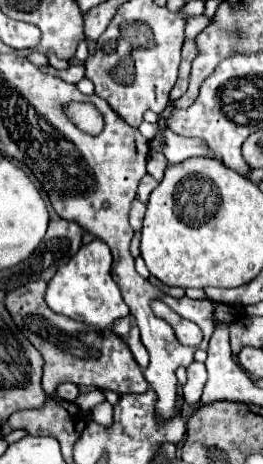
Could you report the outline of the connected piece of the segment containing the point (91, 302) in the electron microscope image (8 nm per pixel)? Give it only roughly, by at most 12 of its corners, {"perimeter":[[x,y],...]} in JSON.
{"perimeter":[[95,239],[49,281],[51,311],[107,331],[131,317]]}

